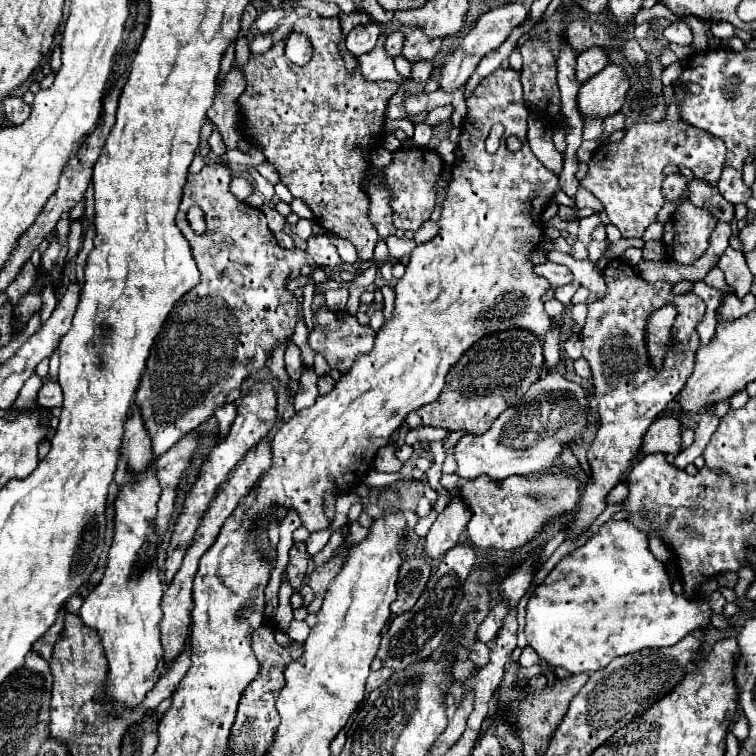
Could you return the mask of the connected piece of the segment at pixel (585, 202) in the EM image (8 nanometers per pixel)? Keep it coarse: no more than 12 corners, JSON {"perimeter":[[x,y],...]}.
{"perimeter":[[578,186],[575,202],[579,208],[602,208],[590,190]]}

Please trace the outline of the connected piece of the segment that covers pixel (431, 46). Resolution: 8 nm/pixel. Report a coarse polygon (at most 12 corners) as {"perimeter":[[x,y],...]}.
{"perimeter":[[412,28],[402,54],[410,62],[432,60],[446,38]]}

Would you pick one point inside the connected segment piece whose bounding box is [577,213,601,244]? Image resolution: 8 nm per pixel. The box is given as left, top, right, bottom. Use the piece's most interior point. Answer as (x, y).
(586, 227)

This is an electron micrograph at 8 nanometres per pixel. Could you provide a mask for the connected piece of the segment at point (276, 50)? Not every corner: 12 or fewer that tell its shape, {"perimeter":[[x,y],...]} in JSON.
{"perimeter":[[300,18],[242,68],[242,132],[314,220],[372,260],[362,188],[396,82]]}

